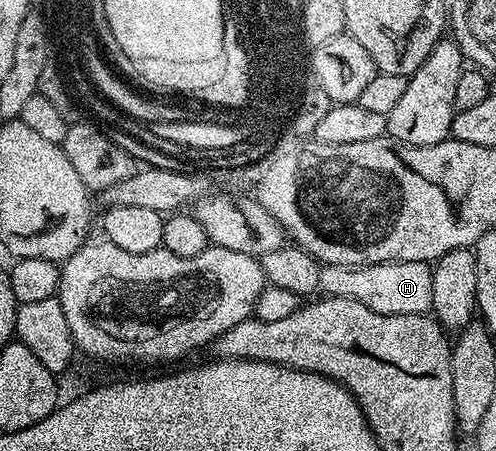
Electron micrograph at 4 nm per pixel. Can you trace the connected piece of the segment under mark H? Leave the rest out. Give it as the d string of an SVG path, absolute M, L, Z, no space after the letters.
M385 262L371 266L322 266L318 290L331 298L351 298L381 314L430 314L432 266L428 262Z

